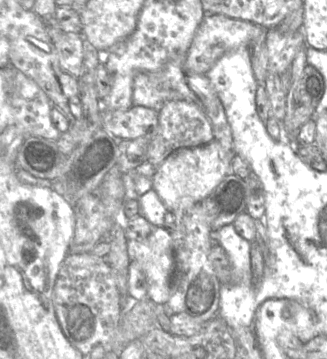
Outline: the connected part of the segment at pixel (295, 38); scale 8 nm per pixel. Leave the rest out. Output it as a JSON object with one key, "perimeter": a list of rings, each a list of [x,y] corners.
{"perimeter":[[[270,29],[265,31],[265,43],[268,54],[268,74],[281,75],[304,45],[305,36],[302,29],[288,34]]]}

